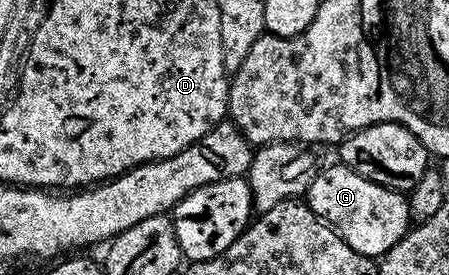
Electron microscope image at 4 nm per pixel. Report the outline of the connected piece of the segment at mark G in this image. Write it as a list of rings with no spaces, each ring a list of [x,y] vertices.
[[[334,162],[331,168],[323,167],[319,171],[318,177],[310,184],[305,199],[310,209],[331,225],[335,232],[339,232],[344,242],[352,246],[352,250],[371,258],[382,257],[412,227],[410,201],[403,193],[376,182],[368,182],[368,178],[360,178],[360,174],[341,162]]]

